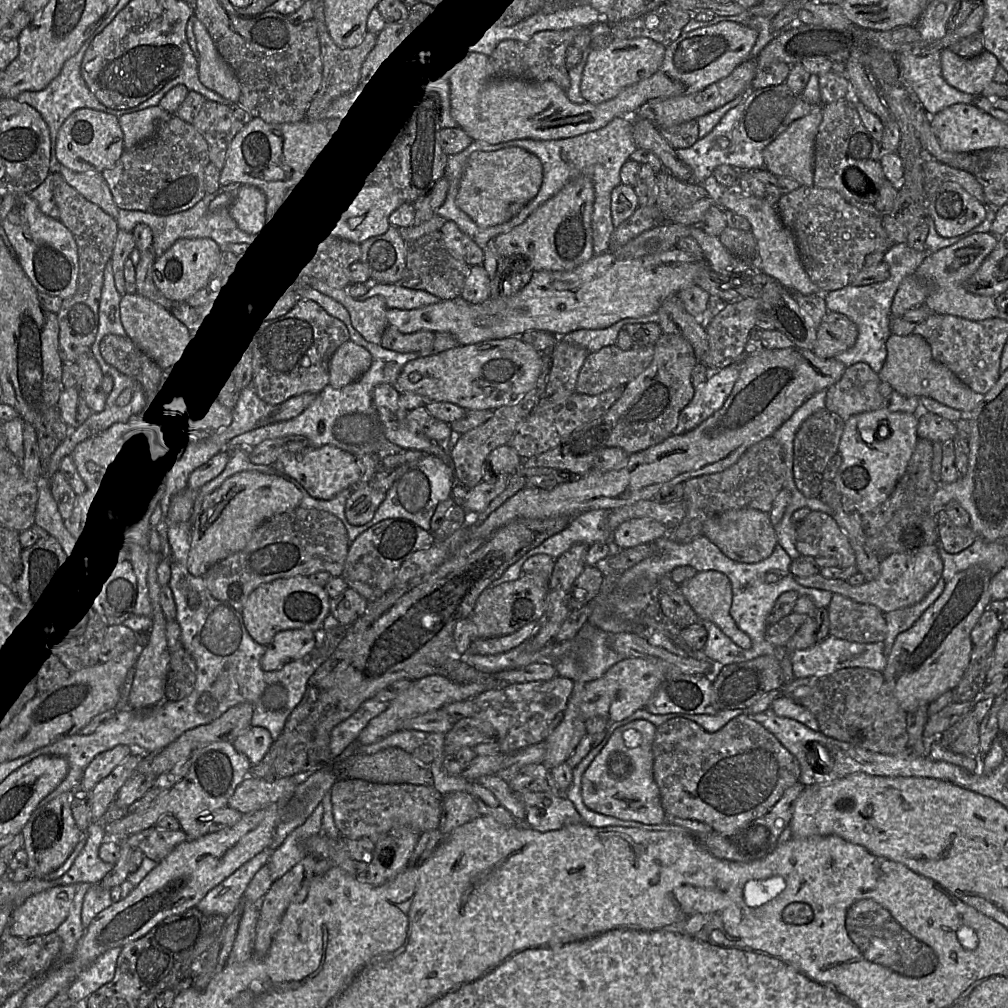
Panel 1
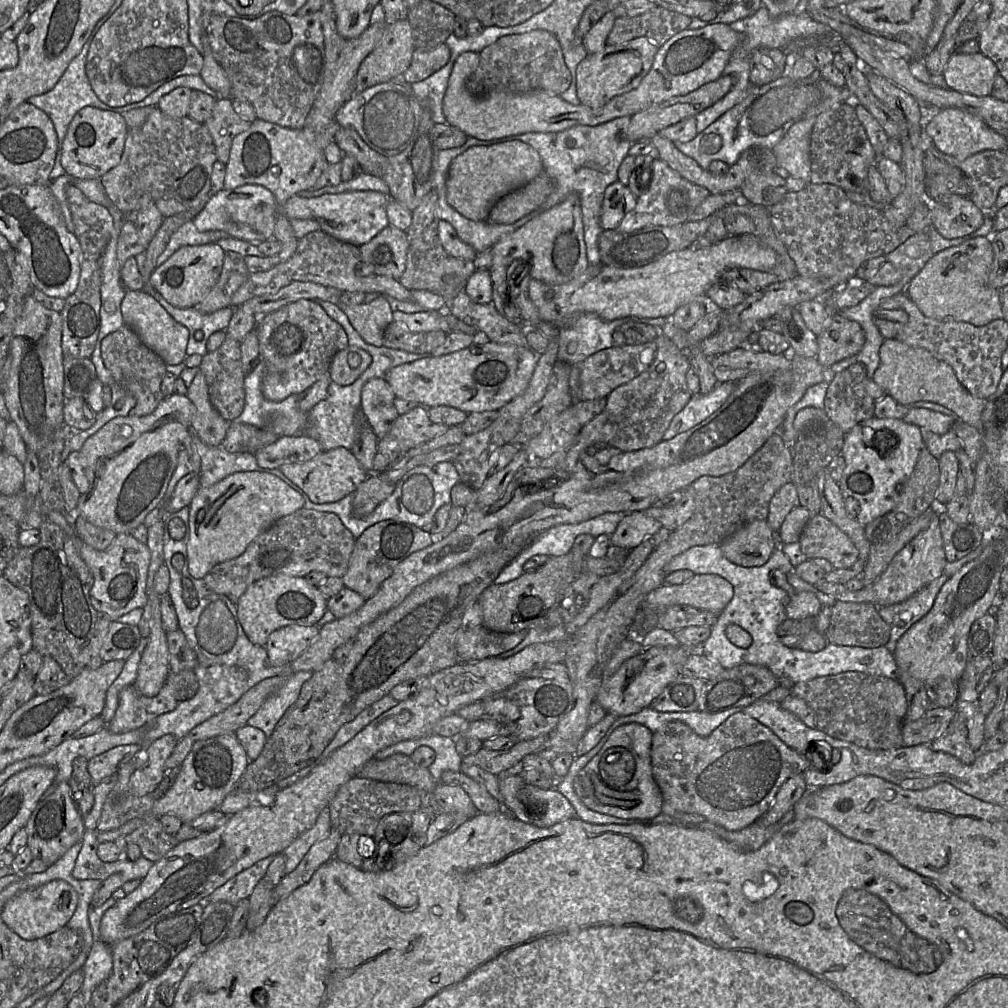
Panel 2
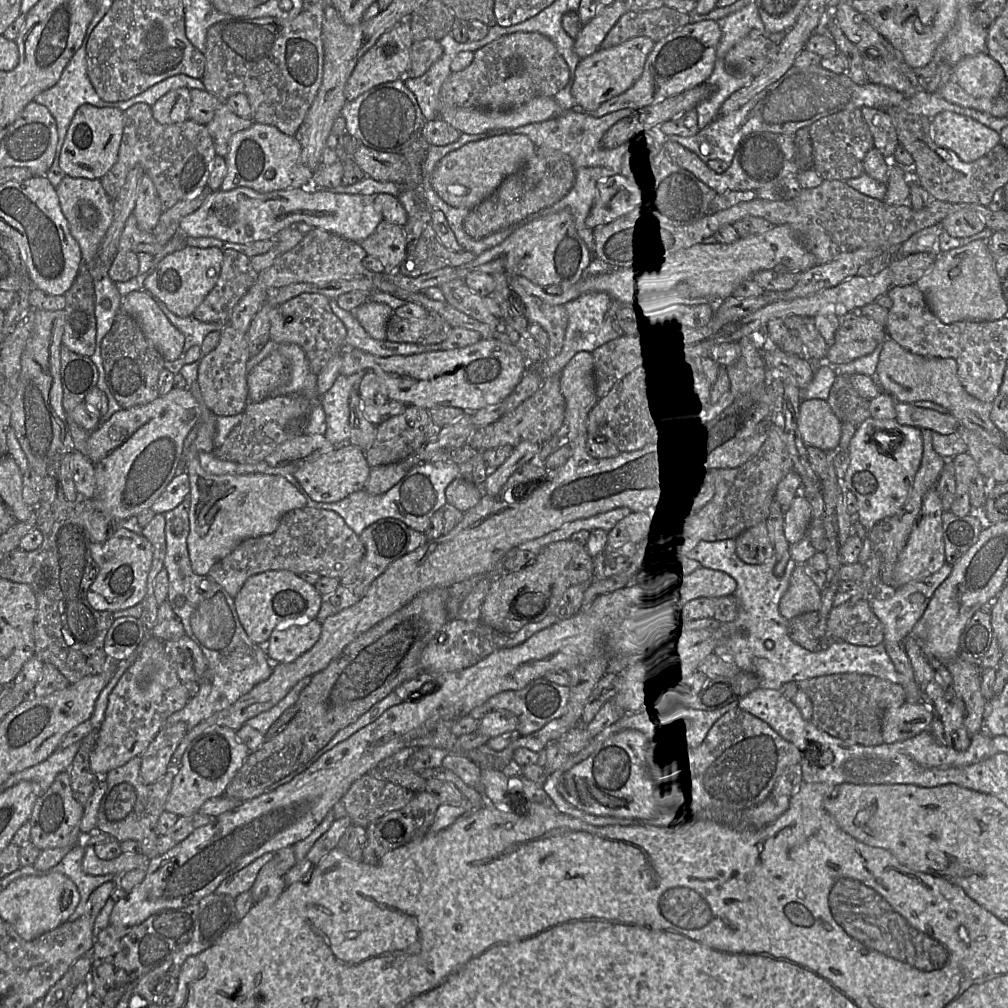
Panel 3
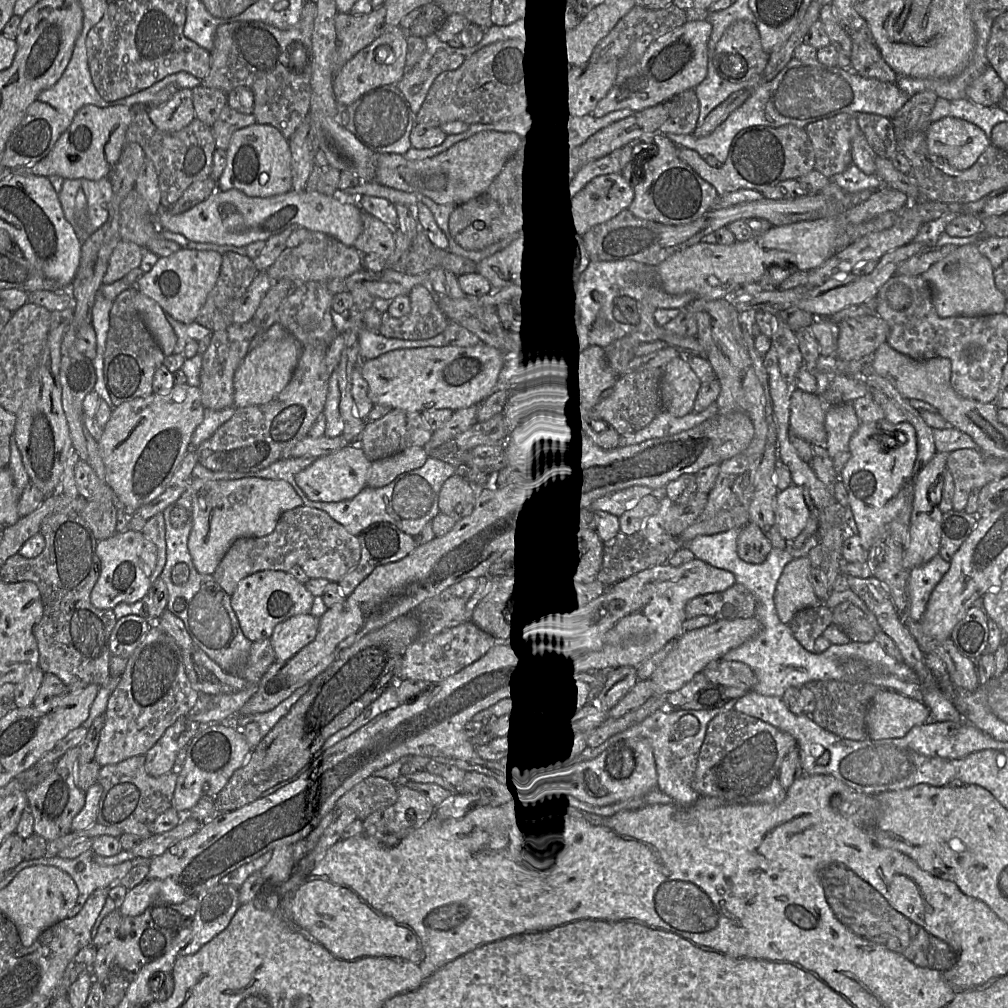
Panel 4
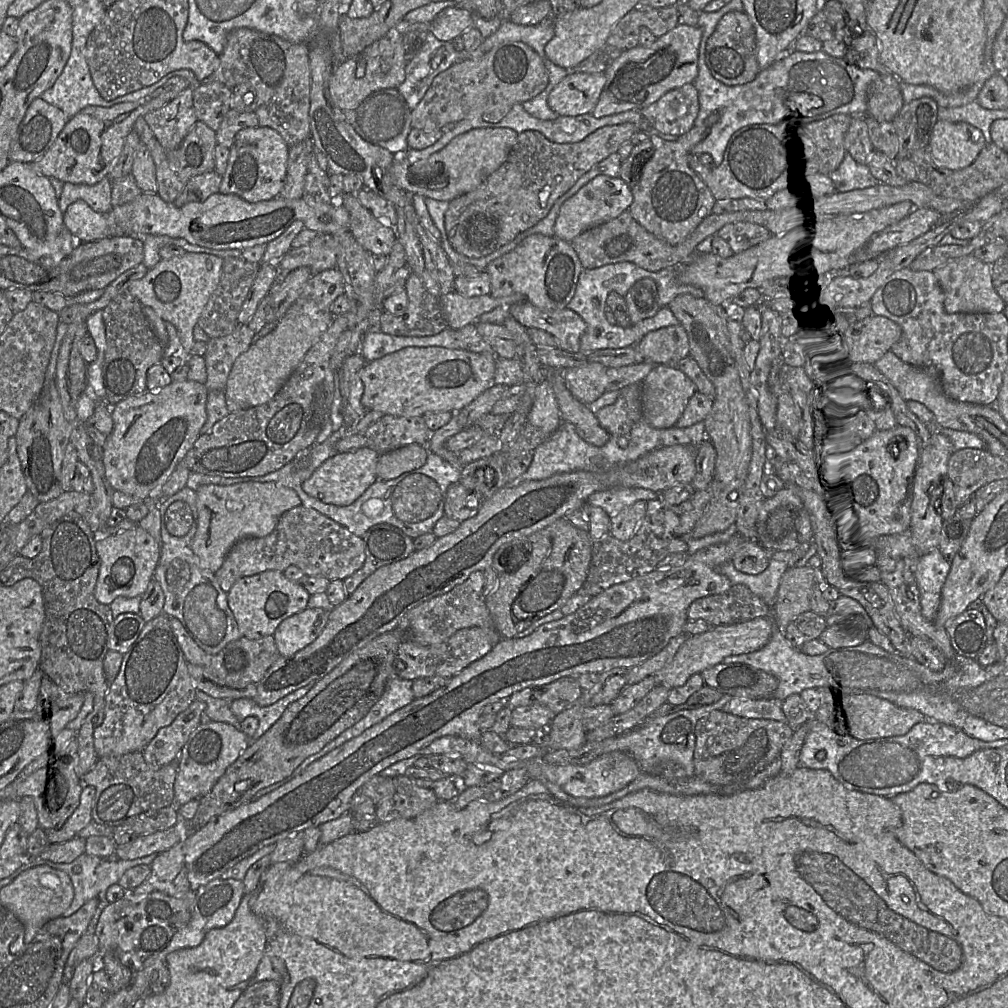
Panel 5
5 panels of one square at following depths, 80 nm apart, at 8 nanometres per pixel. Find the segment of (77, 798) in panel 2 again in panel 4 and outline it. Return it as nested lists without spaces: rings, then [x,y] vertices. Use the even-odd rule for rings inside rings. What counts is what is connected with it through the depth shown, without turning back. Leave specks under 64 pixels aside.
[[[103,713],[94,719],[85,738],[77,746],[79,748],[77,787],[85,793],[98,781],[98,773],[101,767],[95,759],[95,751],[104,723],[105,714]]]

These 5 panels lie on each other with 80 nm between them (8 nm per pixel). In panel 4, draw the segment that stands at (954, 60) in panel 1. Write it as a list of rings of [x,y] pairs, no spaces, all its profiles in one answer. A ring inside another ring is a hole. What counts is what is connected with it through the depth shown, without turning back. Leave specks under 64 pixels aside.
[[[989,66],[968,86],[966,98],[982,106],[996,106],[1004,96],[1006,87],[996,70]]]

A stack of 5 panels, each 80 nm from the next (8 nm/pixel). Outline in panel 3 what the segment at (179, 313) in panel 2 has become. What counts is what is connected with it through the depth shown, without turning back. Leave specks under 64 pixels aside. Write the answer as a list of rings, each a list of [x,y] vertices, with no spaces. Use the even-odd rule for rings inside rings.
[[[158,301],[160,308],[167,315],[169,321],[180,331],[185,337],[185,343],[183,348],[184,354],[192,346],[201,346],[204,338],[211,332],[221,332],[225,326],[228,324],[221,323],[206,323],[201,322],[193,317],[193,315],[188,317],[179,317],[172,313],[167,306]]]

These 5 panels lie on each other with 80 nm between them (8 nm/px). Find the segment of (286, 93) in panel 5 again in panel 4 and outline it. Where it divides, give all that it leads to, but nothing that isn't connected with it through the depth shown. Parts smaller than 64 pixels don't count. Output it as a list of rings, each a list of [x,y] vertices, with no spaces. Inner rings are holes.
[[[314,2],[304,4],[300,19],[296,25],[287,30],[278,29],[260,21],[234,21],[220,25],[215,32],[211,65],[202,85],[219,89],[225,93],[238,87],[248,87],[254,95],[253,115],[256,123],[270,125],[289,140],[303,122],[310,110],[311,77],[313,64],[312,33],[317,15]]]

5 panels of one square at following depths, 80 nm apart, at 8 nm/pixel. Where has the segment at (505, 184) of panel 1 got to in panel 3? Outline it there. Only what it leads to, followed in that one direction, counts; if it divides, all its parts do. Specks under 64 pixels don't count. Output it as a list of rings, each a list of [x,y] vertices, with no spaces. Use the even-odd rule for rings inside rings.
[[[502,135],[469,142],[445,155],[430,176],[432,188],[449,206],[472,210],[488,198],[508,176],[516,173],[535,154],[536,146],[526,135]]]

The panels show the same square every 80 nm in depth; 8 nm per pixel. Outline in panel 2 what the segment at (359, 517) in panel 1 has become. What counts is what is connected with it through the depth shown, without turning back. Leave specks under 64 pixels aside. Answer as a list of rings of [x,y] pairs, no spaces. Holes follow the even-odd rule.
[[[370,473],[353,493],[352,513],[366,517],[394,491],[396,483],[385,481],[379,473]]]

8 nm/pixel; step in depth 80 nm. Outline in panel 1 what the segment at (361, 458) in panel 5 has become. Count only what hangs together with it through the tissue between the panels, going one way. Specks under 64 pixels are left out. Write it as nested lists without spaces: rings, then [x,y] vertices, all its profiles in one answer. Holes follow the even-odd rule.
[[[331,445],[312,448],[299,454],[284,453],[279,456],[272,467],[276,472],[275,474],[286,475],[294,479],[309,496],[320,500],[332,499],[342,490],[357,486],[360,478],[357,458]]]

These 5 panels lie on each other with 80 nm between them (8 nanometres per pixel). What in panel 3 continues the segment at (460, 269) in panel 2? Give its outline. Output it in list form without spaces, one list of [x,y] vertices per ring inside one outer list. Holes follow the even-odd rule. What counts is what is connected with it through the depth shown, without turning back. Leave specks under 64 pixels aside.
[[[429,223],[415,245],[407,249],[406,256],[397,271],[414,278],[443,268],[459,267],[474,258],[470,252],[451,252],[443,247]]]

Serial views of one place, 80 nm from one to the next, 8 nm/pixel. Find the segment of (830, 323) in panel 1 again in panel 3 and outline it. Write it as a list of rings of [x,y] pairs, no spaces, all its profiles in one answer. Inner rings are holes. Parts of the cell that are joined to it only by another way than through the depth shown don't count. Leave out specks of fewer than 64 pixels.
[[[848,313],[838,318],[838,327],[833,342],[828,347],[824,362],[831,366],[852,362],[872,353],[878,345],[883,344],[886,338],[887,335],[883,325],[861,316],[859,313]]]

